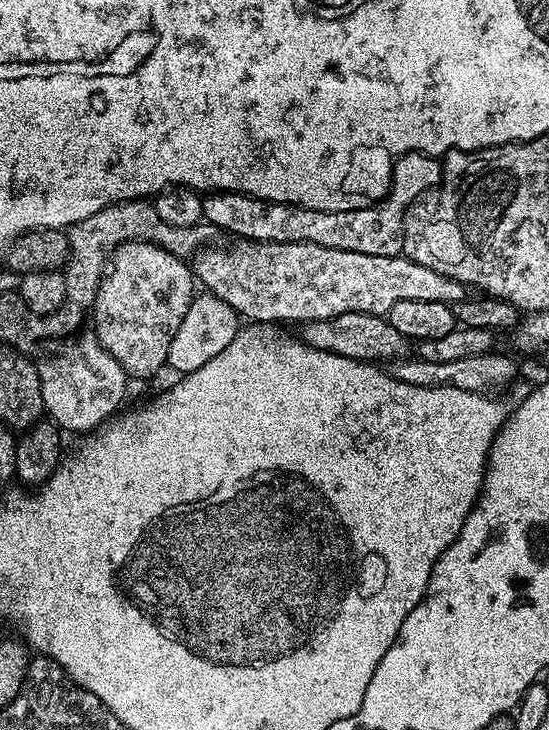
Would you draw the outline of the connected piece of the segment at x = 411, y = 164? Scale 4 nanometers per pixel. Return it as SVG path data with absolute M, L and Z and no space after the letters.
M407 152L397 156L393 164L396 165L392 168L392 185L388 188L388 197L385 200L377 199L366 208L345 212L323 212L299 208L293 204L259 200L253 196L243 196L240 192L209 192L203 197L204 220L224 232L233 232L231 235L241 240L263 240L265 244L317 244L334 250L350 250L354 254L398 256L404 247L404 216L412 204L440 187L442 164L437 157L427 156L421 152Z

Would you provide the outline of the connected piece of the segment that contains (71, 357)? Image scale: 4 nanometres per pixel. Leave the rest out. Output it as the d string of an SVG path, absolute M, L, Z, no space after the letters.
M77 335L61 352L52 352L34 367L42 386L42 402L45 413L53 424L61 430L69 428L72 432L88 434L100 427L109 418L117 415L124 391L128 388L130 377L122 370L107 350L96 341L95 335Z

